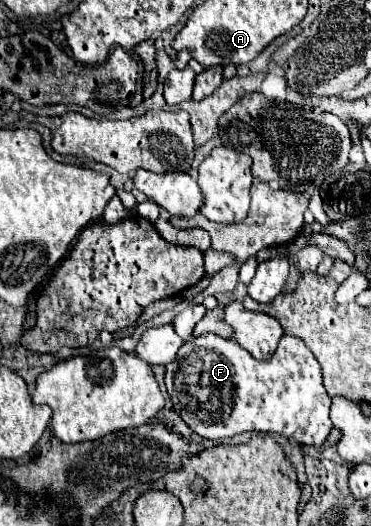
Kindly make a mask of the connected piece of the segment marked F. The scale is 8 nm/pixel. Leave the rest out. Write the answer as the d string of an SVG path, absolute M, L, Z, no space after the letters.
M213 333L195 337L193 341L187 341L181 347L175 361L167 365L165 387L173 401L175 413L197 435L213 441L231 439L233 435L247 431L259 431L259 433L277 433L299 445L321 447L333 427L329 419L331 397L323 387L319 361L313 357L313 353L305 347L305 343L299 337L291 337L291 335L281 337L275 357L267 363L253 361L253 357L243 347L233 343L233 339L223 339Z

